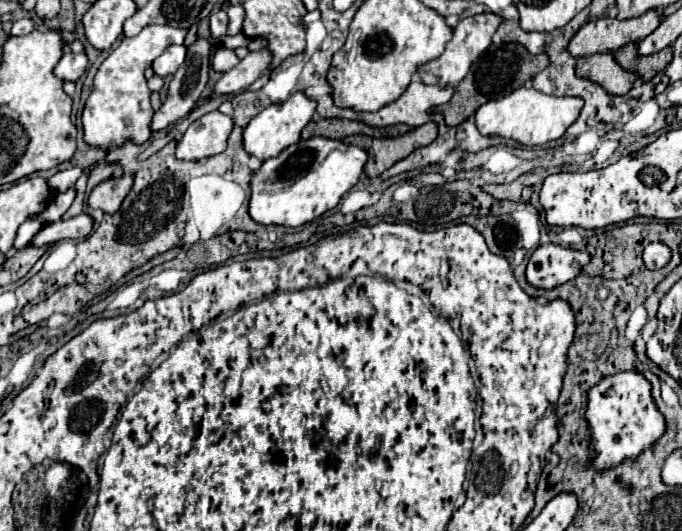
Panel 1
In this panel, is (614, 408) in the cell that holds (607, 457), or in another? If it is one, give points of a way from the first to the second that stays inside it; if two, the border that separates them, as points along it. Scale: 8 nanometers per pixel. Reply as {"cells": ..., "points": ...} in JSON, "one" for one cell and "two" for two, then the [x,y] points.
{"cells":"one","points":[[607,433]]}

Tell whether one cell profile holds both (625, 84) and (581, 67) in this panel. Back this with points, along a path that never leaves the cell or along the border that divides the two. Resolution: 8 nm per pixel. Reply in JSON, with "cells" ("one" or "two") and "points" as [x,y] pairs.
{"cells":"one","points":[[604,66]]}

